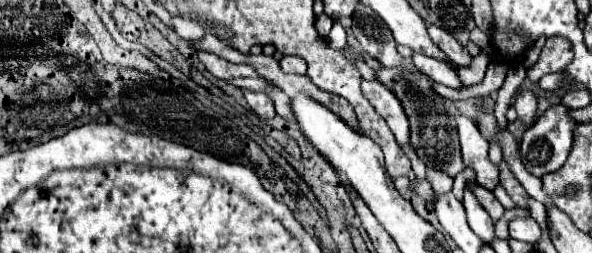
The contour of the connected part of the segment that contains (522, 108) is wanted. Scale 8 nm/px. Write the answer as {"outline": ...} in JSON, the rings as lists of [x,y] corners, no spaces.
{"outline":[[[521,89],[515,97],[515,109],[517,109],[519,119],[525,125],[531,125],[535,121],[535,113],[537,113],[537,97],[533,95],[533,91]]]}

